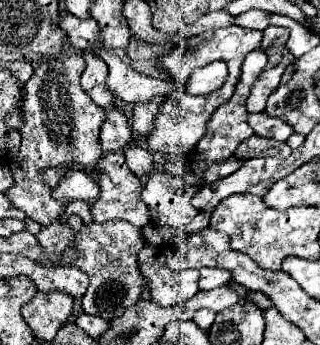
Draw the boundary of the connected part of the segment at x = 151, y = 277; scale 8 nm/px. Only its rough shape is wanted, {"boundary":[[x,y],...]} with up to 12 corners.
{"boundary":[[144,246],[140,270],[160,306],[198,292],[198,270],[174,272],[160,246]]}

